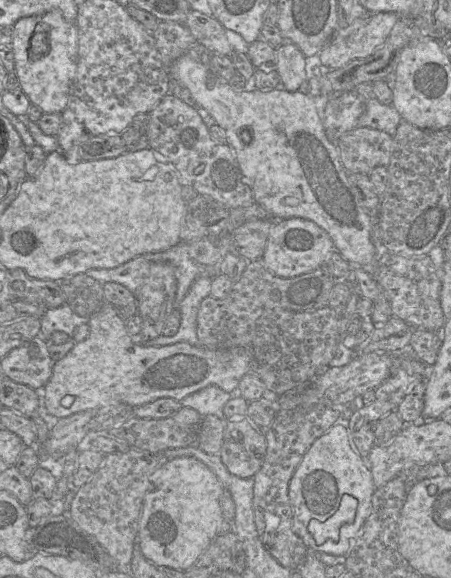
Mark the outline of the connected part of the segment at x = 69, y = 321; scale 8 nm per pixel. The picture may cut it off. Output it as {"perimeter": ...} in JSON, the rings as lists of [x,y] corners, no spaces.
{"perimeter":[[[68,304],[48,308],[41,318],[41,337],[49,339],[54,331],[62,331],[72,338],[75,328],[88,324],[89,318],[76,314]]]}

